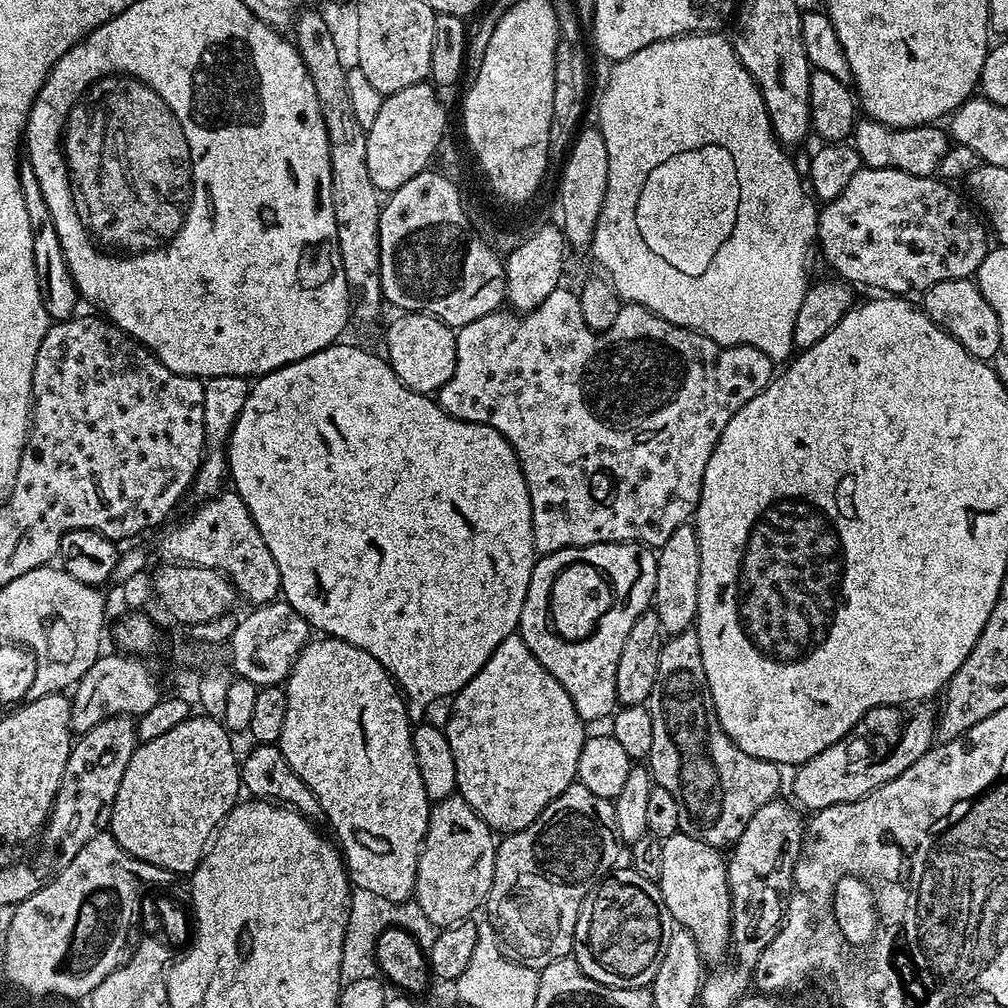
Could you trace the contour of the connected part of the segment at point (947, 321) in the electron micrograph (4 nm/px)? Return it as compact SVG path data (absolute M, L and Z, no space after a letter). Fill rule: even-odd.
M950 278L950 282L934 282L934 286L922 293L922 307L931 320L950 338L962 346L974 358L995 361L995 356L1002 352L1002 330L998 326L998 314L994 314L994 306L986 302L982 290L972 278Z

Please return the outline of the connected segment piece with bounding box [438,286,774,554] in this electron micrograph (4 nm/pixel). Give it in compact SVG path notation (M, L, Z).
M567 286L556 288L554 294L549 294L544 302L529 312L517 314L512 310L504 311L486 314L456 332L456 365L454 374L450 374L450 382L440 387L440 408L459 420L490 426L498 430L502 438L506 438L528 483L532 533L537 553L547 554L563 548L585 548L591 544L634 543L653 550L660 549L666 538L670 538L670 534L678 530L678 526L693 519L700 501L706 462L710 462L710 454L714 454L714 446L718 438L722 438L726 422L730 422L730 418L734 418L734 414L738 414L738 410L742 410L742 406L746 406L746 402L750 402L750 398L754 398L772 380L774 361L754 346L715 344L709 336L666 322L641 304L621 303L618 318L614 318L614 326L610 326L610 330L605 332L595 332L590 330L590 326L586 326L582 318L579 295L573 289L571 292Z

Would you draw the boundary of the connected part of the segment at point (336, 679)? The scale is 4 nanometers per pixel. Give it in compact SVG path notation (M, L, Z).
M325 635L320 639L324 640L309 639L308 644L293 662L292 669L288 671L288 678L282 685L286 694L286 723L282 726L278 743L286 762L290 762L294 774L298 774L298 778L302 778L306 786L310 786L314 798L318 798L323 819L326 818L332 823L337 836L335 839L342 849L344 863L348 869L349 881L355 887L370 890L370 894L374 894L379 900L387 900L389 904L400 906L403 905L403 900L411 901L416 890L416 864L420 861L420 850L424 847L430 811L426 786L422 786L422 774L418 774L418 762L414 762L413 725L407 720L404 697L396 681L374 657L350 642L337 640L335 636Z

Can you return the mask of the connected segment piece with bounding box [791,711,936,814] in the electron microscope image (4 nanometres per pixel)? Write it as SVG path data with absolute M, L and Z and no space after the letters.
M913 711L909 715L909 720L907 717L903 721L898 740L898 752L890 758L890 762L870 768L872 772L852 772L852 760L848 760L848 758L844 760L846 750L844 750L843 742L839 741L834 746L826 746L826 750L822 750L822 754L814 754L814 758L810 758L805 764L799 765L795 769L796 777L792 780L793 797L791 796L791 799L801 809L809 808L809 813L815 814L822 811L823 808L829 808L835 804L860 800L878 786L898 778L898 774L902 774L902 770L906 770L906 766L914 766L914 762L918 762L918 758L922 758L922 754L926 754L928 749L933 747L936 732L930 732L928 715L930 714L917 714Z

